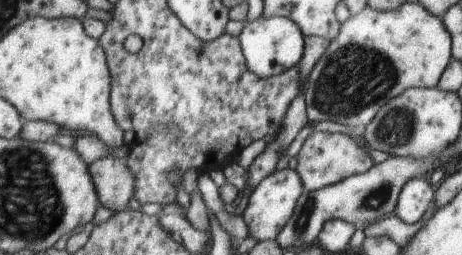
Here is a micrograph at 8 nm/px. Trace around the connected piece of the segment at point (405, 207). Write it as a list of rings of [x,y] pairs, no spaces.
[[[412,178],[404,184],[399,193],[394,214],[407,224],[418,223],[432,204],[434,196],[428,178]]]

